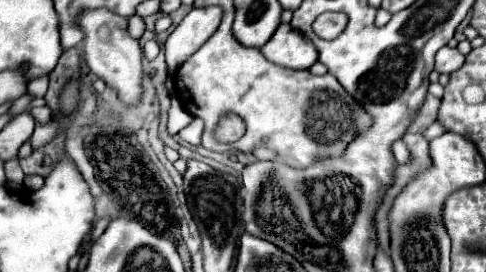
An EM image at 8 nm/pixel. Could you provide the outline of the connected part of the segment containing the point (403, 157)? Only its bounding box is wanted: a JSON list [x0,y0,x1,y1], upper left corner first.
[394,141,412,163]

